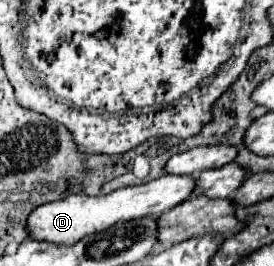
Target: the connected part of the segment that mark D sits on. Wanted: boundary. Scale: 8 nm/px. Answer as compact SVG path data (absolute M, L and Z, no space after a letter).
M168 174L158 180L140 184L140 186L120 188L106 196L86 196L86 194L68 196L58 202L42 204L34 212L30 212L28 232L30 232L30 238L34 238L34 240L44 240L44 242L52 242L52 244L76 244L78 240L82 240L82 236L102 232L116 222L162 214L164 210L170 210L170 208L182 204L182 200L188 200L190 194L194 192L194 188L196 188L194 176Z

